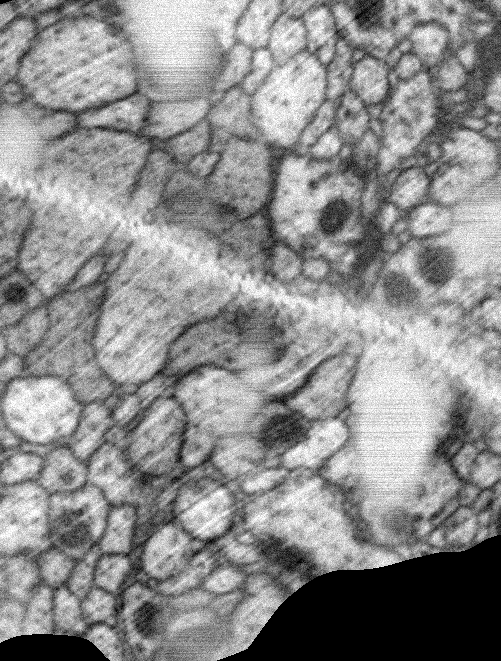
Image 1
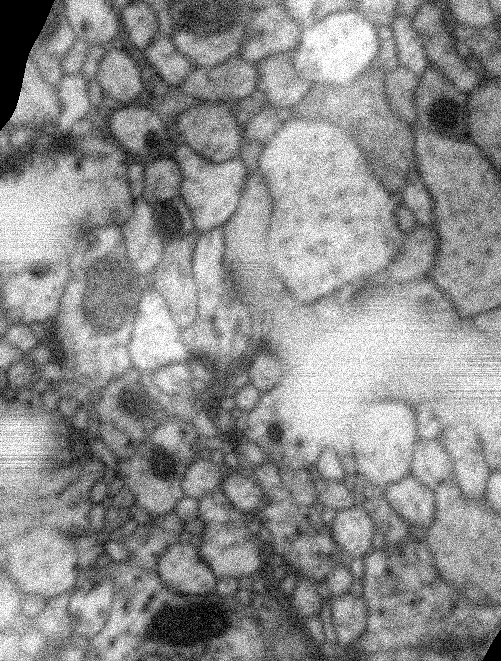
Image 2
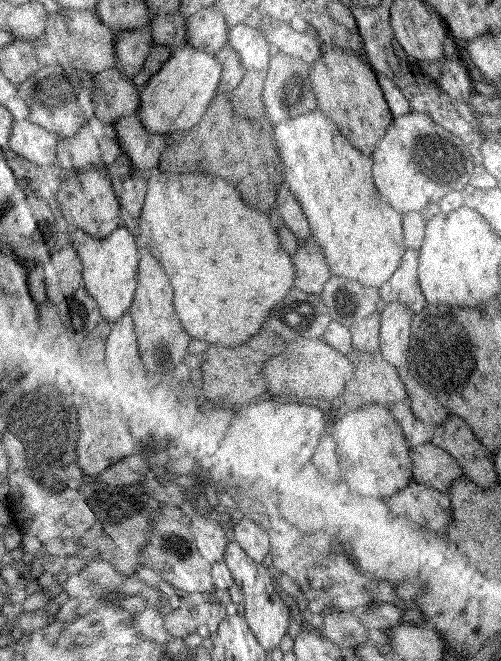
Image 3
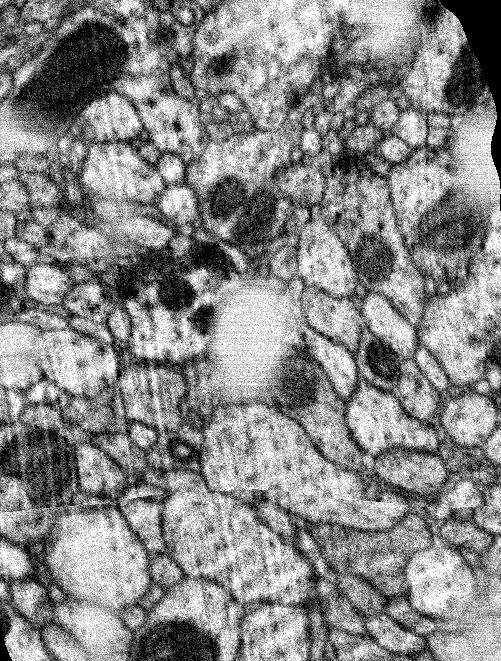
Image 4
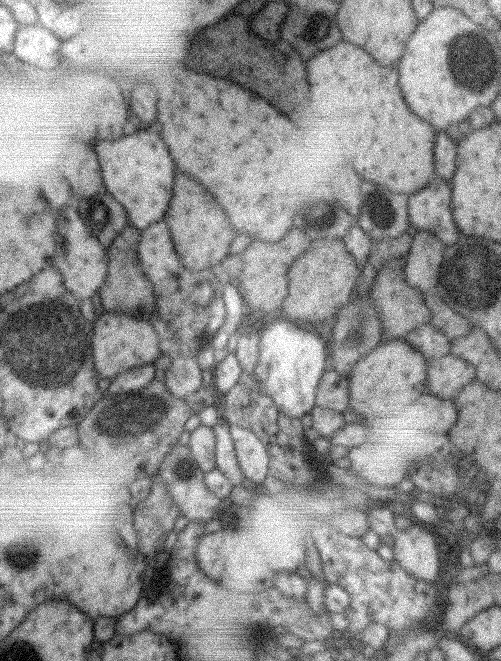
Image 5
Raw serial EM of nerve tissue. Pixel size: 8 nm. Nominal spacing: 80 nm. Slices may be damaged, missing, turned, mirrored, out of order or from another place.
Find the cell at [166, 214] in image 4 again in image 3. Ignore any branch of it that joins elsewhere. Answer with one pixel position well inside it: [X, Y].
[210, 536]

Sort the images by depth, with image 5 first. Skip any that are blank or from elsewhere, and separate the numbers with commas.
5, 3, 2, 1, 4

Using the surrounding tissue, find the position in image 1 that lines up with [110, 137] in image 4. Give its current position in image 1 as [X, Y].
[500, 163]

